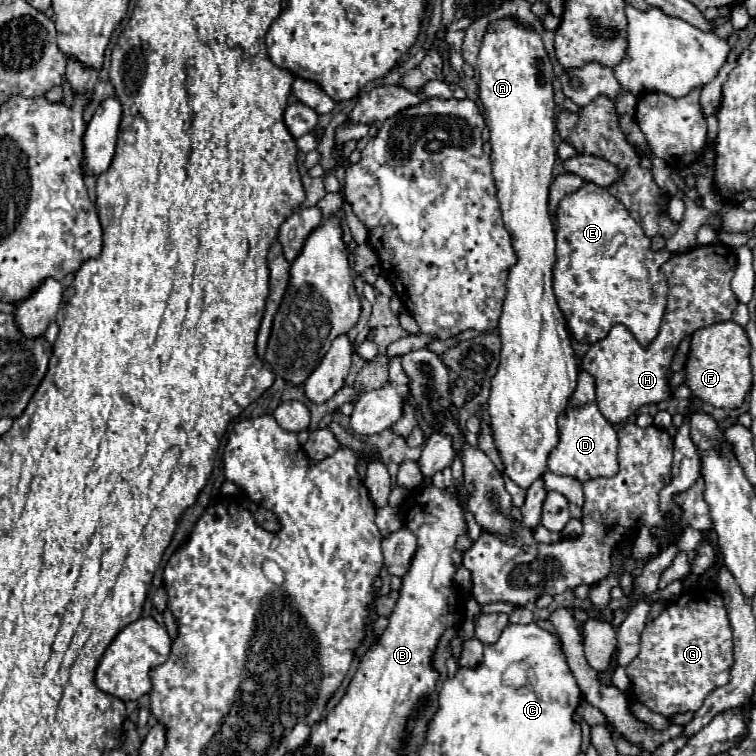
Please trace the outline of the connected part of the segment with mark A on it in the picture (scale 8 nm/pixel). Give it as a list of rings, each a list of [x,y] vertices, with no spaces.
[[[498,19],[488,25],[482,37],[478,53],[480,85],[478,95],[486,113],[486,125],[490,129],[490,161],[492,177],[498,189],[498,203],[502,211],[504,225],[512,237],[512,247],[516,251],[516,265],[510,267],[506,281],[506,299],[500,315],[500,339],[502,339],[502,359],[498,373],[492,377],[492,391],[488,397],[488,413],[492,417],[494,445],[506,465],[506,475],[522,489],[528,489],[546,471],[546,461],[550,451],[558,443],[556,419],[566,411],[568,399],[576,387],[578,363],[570,343],[564,315],[556,303],[552,291],[552,269],[554,269],[554,227],[548,213],[548,187],[552,183],[552,169],[556,161],[554,147],[554,71],[552,61],[544,49],[538,31],[530,25],[522,25],[516,19]]]

